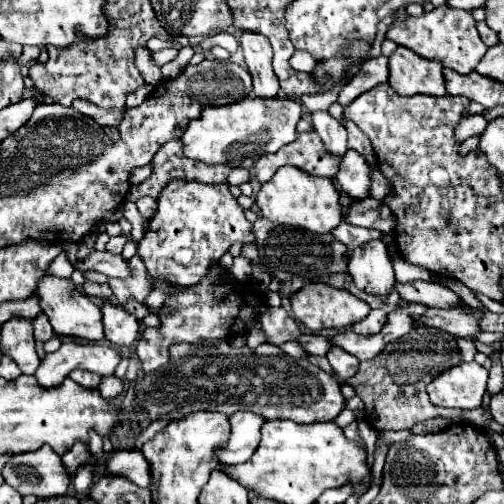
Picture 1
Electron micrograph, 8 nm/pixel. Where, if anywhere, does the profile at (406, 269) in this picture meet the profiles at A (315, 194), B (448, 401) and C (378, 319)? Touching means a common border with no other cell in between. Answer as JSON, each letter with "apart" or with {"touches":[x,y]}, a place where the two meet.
{"A":"apart","B":"apart","C":"apart"}

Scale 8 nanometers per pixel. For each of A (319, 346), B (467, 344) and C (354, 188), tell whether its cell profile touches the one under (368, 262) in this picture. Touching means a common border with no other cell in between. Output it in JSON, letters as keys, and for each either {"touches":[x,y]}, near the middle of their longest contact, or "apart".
{"A":"apart","B":"apart","C":"apart"}

